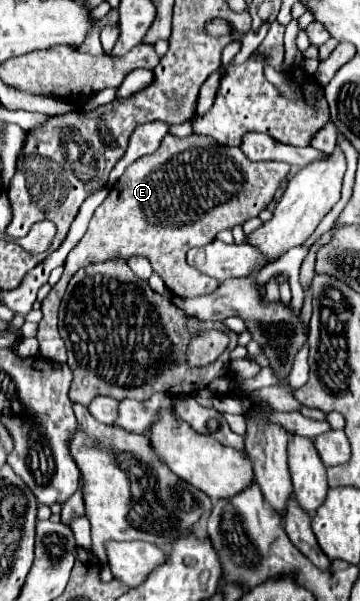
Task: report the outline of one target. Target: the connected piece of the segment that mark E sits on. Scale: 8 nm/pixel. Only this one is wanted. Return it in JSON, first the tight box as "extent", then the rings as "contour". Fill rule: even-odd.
{"extent":[38,135,288,361],"contour":[[[166,135],[158,151],[140,157],[124,171],[104,203],[94,211],[84,237],[68,253],[60,281],[42,301],[44,317],[38,329],[40,353],[52,361],[66,361],[66,347],[58,333],[58,307],[72,275],[90,263],[144,255],[174,295],[200,297],[214,293],[220,283],[186,263],[188,249],[206,245],[214,241],[218,231],[232,229],[256,217],[274,199],[288,171],[288,163],[254,163],[240,147],[218,145],[206,135],[190,135],[186,139]]]}

